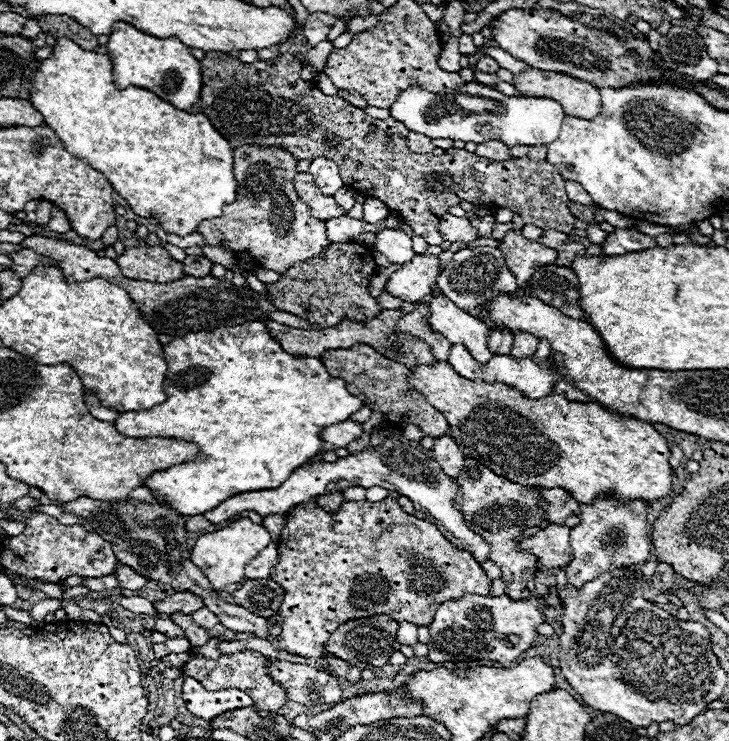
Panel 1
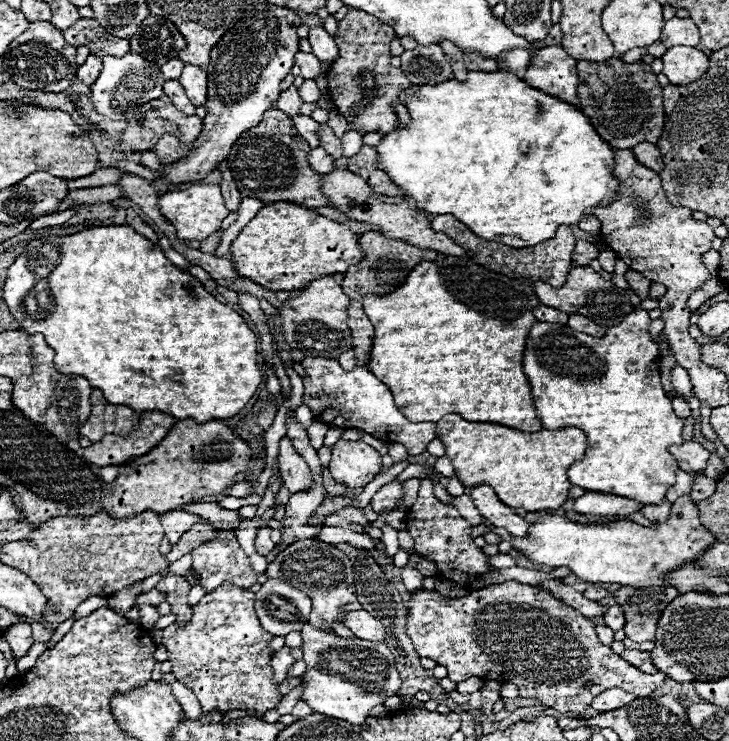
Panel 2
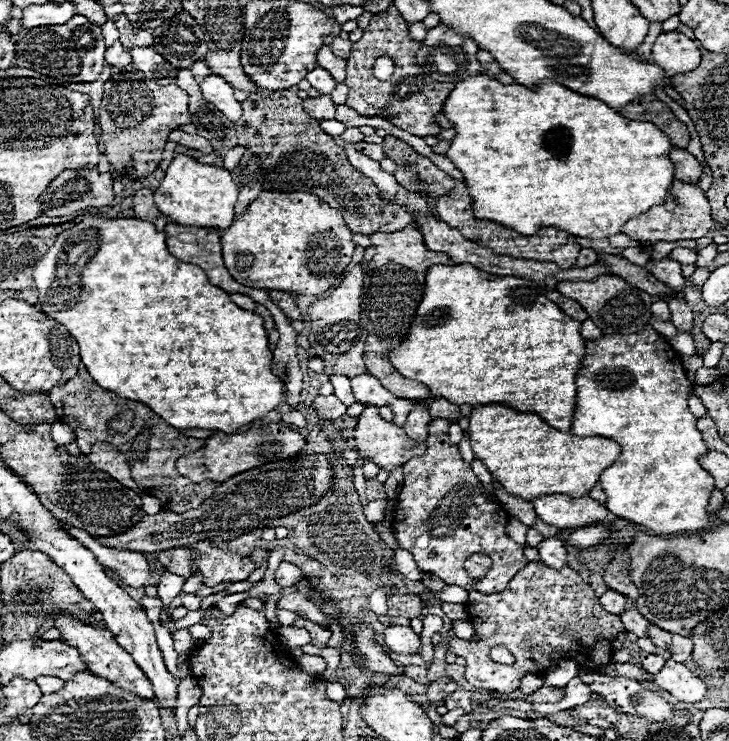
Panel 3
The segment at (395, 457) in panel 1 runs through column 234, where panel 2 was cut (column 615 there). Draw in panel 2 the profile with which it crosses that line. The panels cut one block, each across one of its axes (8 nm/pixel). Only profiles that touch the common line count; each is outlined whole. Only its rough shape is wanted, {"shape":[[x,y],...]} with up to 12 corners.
{"shape":[[612,494],[574,500],[578,514],[630,516],[644,504]]}

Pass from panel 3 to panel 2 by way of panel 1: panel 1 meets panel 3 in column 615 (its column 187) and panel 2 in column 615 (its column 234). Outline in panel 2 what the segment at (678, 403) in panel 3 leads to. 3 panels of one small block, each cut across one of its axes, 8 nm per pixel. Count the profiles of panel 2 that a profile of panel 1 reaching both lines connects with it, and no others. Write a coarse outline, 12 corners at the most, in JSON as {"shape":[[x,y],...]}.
{"shape":[[646,310],[602,338],[536,322],[542,426],[576,426],[570,484],[660,504],[684,420]]}

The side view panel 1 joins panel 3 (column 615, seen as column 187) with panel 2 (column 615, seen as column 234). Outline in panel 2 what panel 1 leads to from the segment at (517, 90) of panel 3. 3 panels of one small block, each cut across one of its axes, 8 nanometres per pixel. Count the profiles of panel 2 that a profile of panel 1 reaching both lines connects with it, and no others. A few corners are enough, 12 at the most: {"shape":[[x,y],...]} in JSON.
{"shape":[[506,72],[418,86],[378,168],[512,248],[618,196],[612,146]]}

